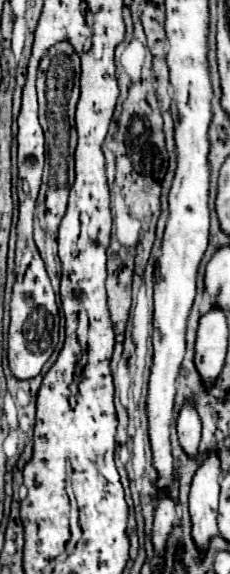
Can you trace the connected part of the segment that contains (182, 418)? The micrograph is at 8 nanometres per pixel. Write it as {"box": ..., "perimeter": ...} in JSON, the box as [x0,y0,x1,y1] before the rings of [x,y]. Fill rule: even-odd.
{"box":[176,405,202,459],"perimeter":[[[192,405],[182,407],[182,411],[178,415],[178,421],[176,421],[176,429],[178,429],[178,441],[180,441],[182,451],[190,459],[196,459],[202,423],[200,423],[200,417],[198,417],[198,413]]]}

